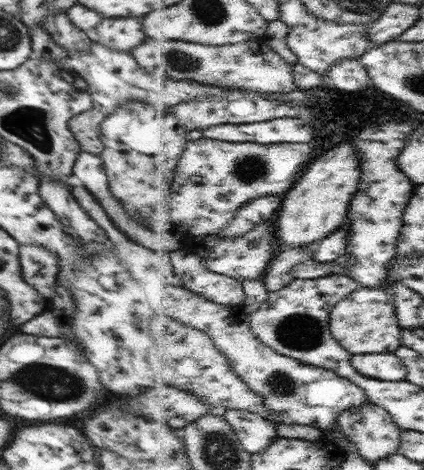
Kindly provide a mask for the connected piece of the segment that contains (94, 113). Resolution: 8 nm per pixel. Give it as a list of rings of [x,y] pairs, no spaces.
[[[93,108],[85,112],[76,114],[68,122],[70,131],[77,139],[81,151],[101,155],[104,145],[100,139],[100,124],[106,118],[106,115]]]

